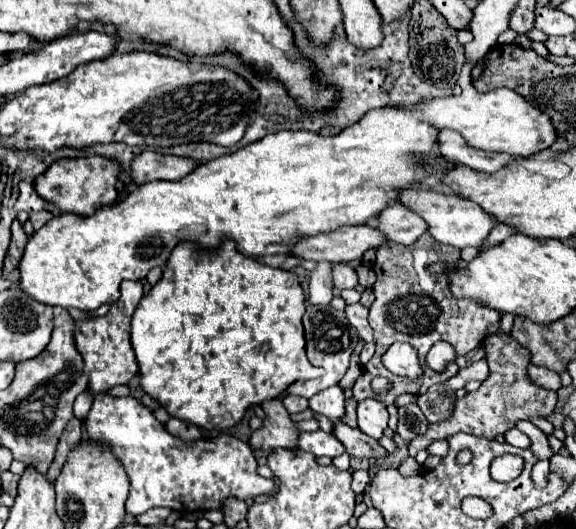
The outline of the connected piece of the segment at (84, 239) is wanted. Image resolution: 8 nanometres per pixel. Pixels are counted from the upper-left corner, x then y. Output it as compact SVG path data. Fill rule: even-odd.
M469 63L462 67L457 81L463 89L461 95L423 101L411 109L373 109L359 123L329 137L311 131L279 131L245 145L231 155L205 161L179 181L151 181L139 185L123 201L99 209L91 217L77 217L73 213L57 215L35 231L25 247L19 263L21 289L39 303L51 307L59 305L63 309L77 307L81 311L93 311L119 299L121 281L141 281L153 267L165 267L171 251L179 243L193 243L197 251L209 253L231 239L245 257L263 257L287 253L289 247L305 235L335 231L343 225L367 225L379 211L397 199L401 189L413 187L431 173L425 167L435 169L431 145L441 127L459 131L465 141L479 145L485 151L509 153L513 157L531 157L555 143L557 131L543 111L537 111L525 97L509 89L479 93L468 77L472 68Z

